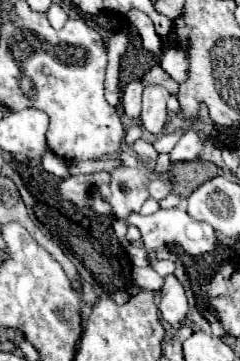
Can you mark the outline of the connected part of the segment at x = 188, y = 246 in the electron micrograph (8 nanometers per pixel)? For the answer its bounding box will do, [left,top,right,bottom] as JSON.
[125,208,217,266]

